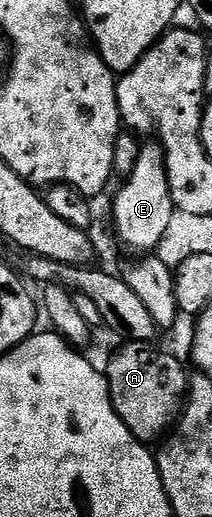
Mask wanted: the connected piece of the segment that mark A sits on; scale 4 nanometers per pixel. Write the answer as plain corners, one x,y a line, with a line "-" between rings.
129,341
123,347
105,367
111,403
130,432
150,444
168,430
171,417
180,410
189,386
189,373
175,356
155,348
154,344

